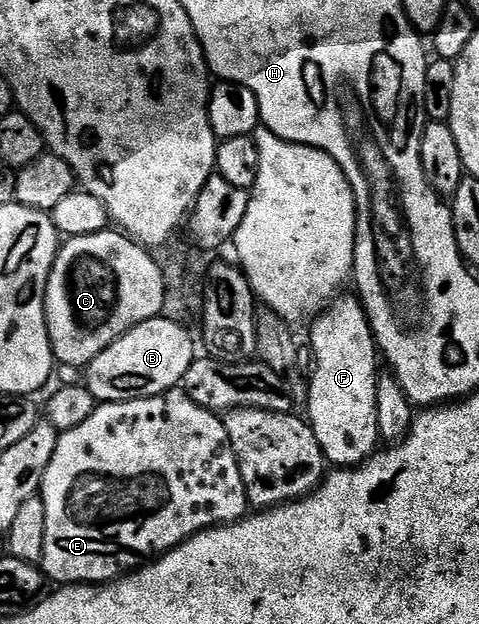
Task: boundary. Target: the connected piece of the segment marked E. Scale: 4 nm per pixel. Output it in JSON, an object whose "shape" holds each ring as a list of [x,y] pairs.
{"shape":[[[185,392],[157,394],[155,398],[141,398],[127,402],[104,402],[95,405],[92,416],[76,428],[65,431],[59,437],[51,463],[44,467],[40,483],[40,497],[44,504],[44,552],[40,569],[54,584],[109,584],[139,569],[143,564],[176,549],[194,534],[210,530],[214,526],[228,526],[240,522],[248,514],[246,485],[240,476],[236,452],[226,431],[226,423],[213,410],[196,405]]]}

